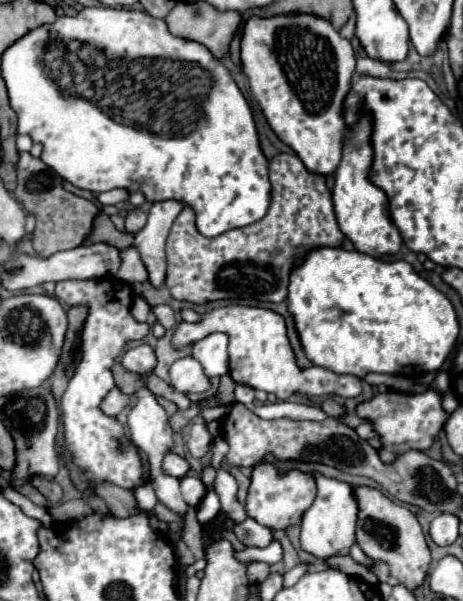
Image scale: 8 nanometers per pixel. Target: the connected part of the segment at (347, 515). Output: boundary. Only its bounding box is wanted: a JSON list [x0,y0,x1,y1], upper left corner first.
[300,473,358,559]

